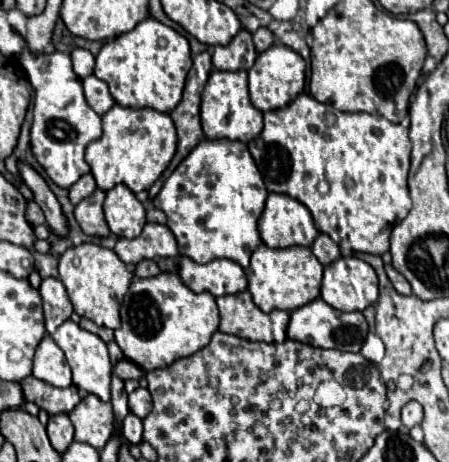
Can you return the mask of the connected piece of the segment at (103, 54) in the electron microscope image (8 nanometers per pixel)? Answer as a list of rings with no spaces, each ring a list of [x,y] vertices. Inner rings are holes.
[[[150,16],[134,30],[102,44],[96,56],[94,74],[108,84],[112,98],[120,106],[154,108],[158,112],[168,114],[180,102],[184,80],[190,68],[192,58],[188,40],[174,28]]]

